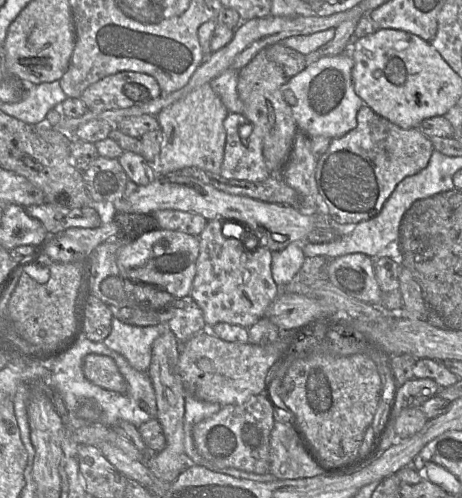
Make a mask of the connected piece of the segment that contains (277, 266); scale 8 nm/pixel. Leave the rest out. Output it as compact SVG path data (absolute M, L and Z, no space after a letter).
M292 242L283 250L272 251L272 278L280 289L296 279L304 259L301 242Z

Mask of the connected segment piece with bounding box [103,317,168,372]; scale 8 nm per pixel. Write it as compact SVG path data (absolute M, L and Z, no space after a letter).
M112 318L110 334L103 343L121 354L139 372L148 372L154 340L167 329L167 323L134 326Z

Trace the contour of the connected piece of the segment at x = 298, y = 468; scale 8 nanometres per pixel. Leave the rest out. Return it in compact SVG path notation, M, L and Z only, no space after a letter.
M274 419L270 434L269 473L285 480L312 478L322 474L316 463L297 444L293 430Z

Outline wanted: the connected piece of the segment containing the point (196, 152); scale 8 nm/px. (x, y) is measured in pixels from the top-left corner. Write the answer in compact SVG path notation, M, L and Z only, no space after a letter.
M210 83L195 89L183 99L163 109L156 117L163 132L163 144L156 161L156 177L180 170L197 167L220 174L226 142L224 119L229 111L223 105Z

